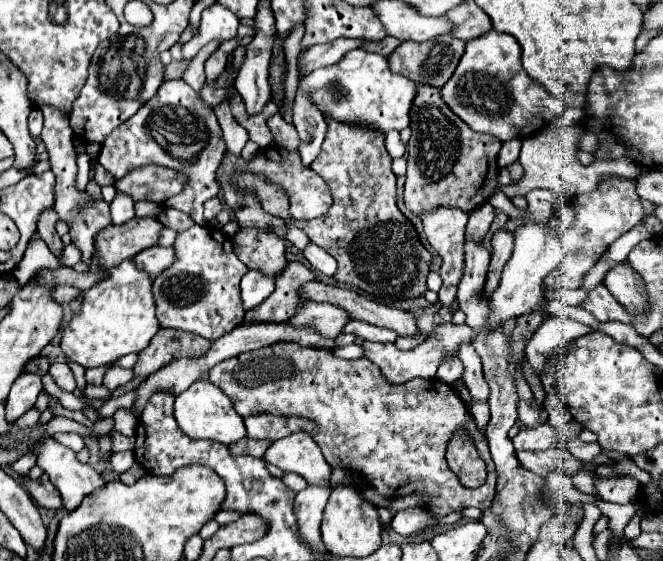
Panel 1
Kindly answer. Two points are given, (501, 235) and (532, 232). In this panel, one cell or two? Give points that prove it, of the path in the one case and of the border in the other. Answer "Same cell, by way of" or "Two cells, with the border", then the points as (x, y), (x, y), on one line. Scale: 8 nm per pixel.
Two cells, with the border (490, 299), (492, 294), (498, 289), (502, 270), (506, 262), (512, 257), (514, 233)

